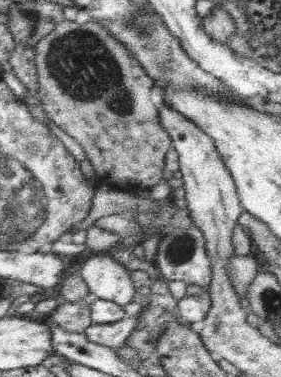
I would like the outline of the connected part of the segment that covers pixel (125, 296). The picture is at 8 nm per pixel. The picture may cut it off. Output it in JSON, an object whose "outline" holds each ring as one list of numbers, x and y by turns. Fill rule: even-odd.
{"outline":[[95,253,77,265,77,272,84,279,89,291,99,299,112,301,119,306,127,305,133,299,136,287,130,280,130,268,117,262,110,253]]}

